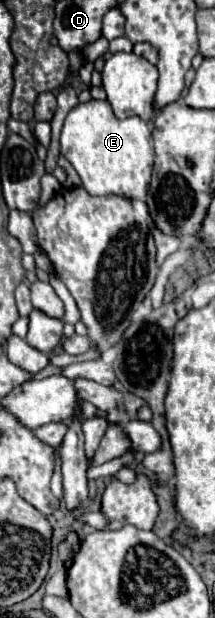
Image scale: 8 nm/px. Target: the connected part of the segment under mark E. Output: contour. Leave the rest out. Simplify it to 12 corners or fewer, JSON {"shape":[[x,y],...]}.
{"shape":[[74,106],[60,152],[94,196],[144,198],[154,150],[138,116]]}

